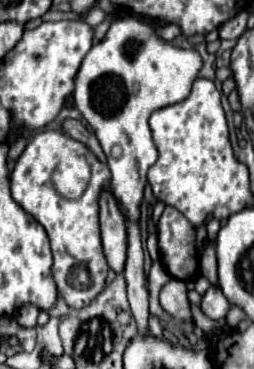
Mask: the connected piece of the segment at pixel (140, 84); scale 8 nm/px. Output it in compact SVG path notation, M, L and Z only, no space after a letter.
M138 16L114 20L104 40L94 44L82 60L74 88L76 108L92 126L106 154L106 164L112 172L112 192L126 214L128 258L124 278L128 284L128 302L140 332L148 332L146 326L150 312L138 218L142 192L146 186L146 172L158 158L148 118L152 112L188 98L192 82L198 78L198 72L202 68L202 58L194 48L178 48L156 36L156 30L160 30L160 24L146 22Z

